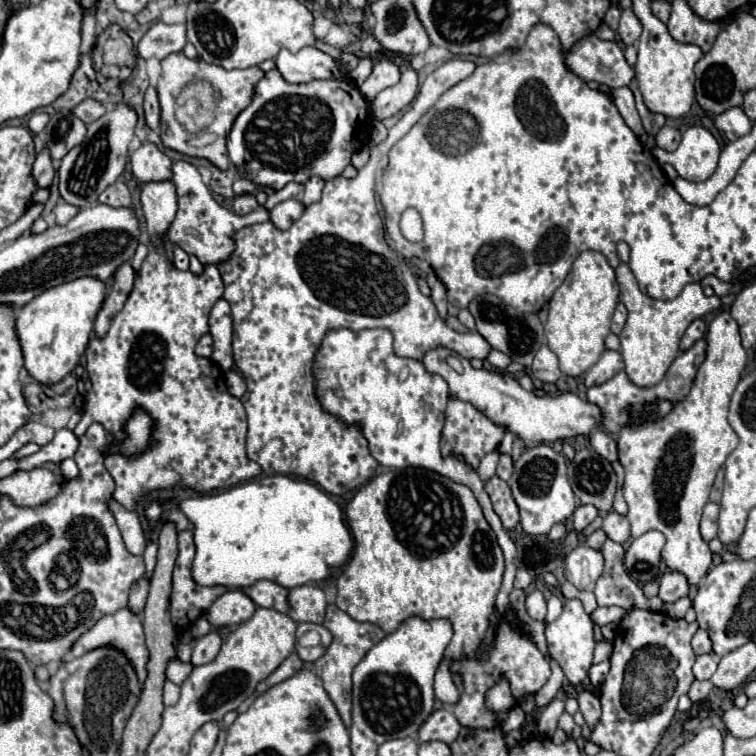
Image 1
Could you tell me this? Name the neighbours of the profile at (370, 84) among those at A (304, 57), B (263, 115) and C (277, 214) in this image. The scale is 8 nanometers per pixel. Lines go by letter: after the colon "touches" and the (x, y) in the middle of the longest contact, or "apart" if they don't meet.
A: apart
B: touches (360, 91)
C: apart

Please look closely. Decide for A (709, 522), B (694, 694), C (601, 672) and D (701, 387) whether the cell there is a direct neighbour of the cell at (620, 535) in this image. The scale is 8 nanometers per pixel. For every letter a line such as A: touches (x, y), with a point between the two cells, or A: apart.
A: apart
B: apart
C: apart
D: touches (629, 526)

